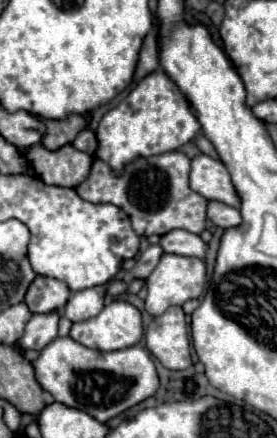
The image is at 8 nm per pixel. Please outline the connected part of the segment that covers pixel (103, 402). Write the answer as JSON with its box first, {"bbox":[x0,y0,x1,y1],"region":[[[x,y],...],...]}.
{"bbox":[33,338,159,422],"region":[[[55,338],[47,344],[33,362],[37,382],[53,394],[57,402],[79,408],[99,422],[107,422],[127,408],[151,398],[159,388],[159,378],[151,356],[141,346],[131,346],[115,352],[97,352],[65,338]]]}

